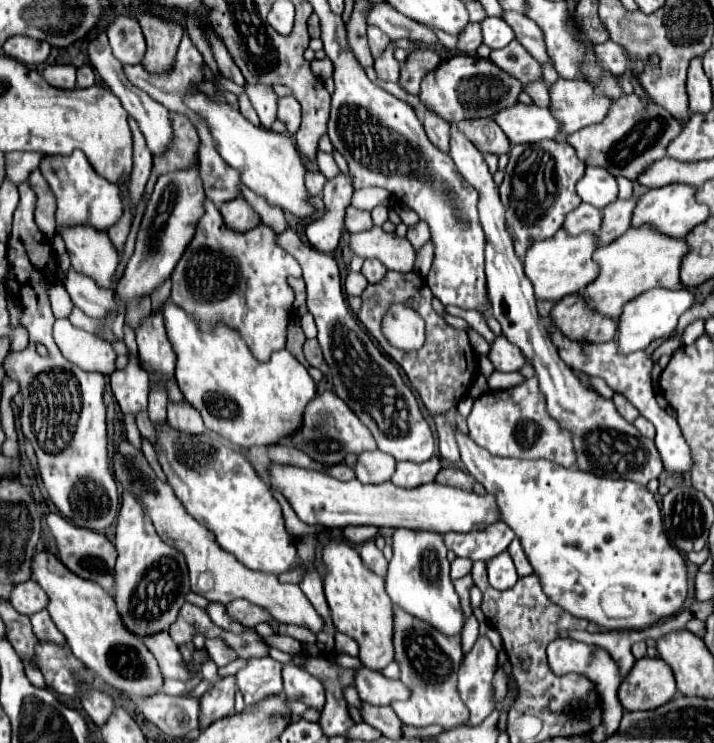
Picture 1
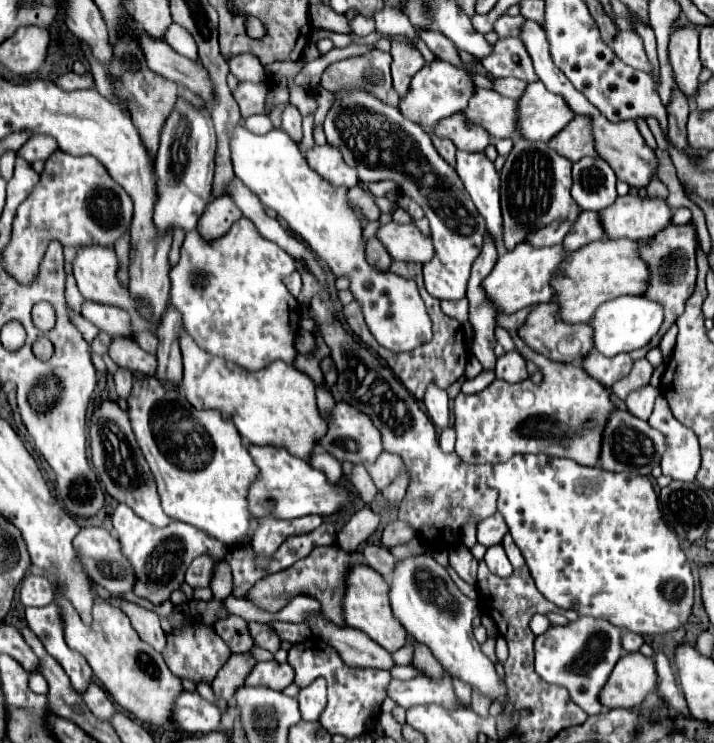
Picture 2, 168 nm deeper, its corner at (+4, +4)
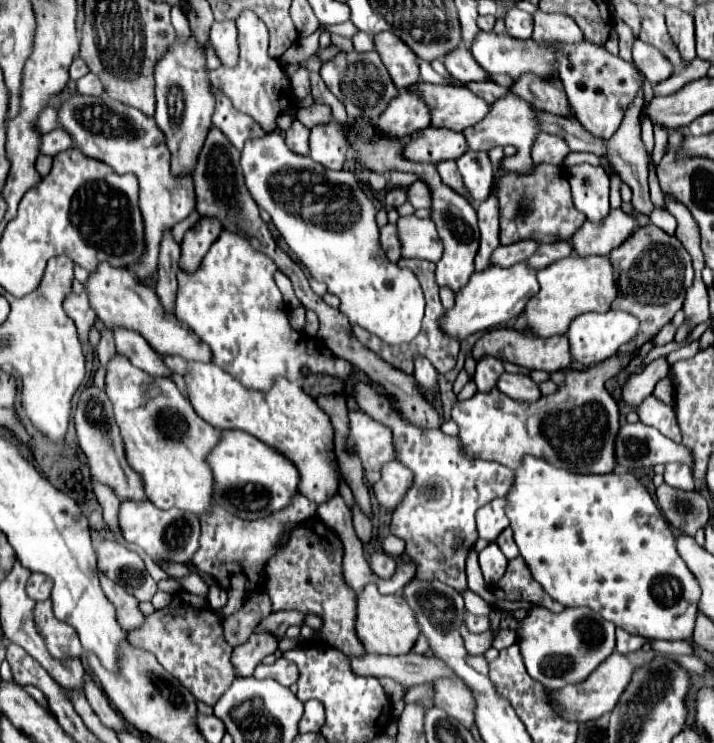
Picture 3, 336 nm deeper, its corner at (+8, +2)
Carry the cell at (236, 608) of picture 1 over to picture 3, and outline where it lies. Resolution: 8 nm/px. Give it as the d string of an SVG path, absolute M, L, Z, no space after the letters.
M318 517L296 525L292 529L288 545L280 549L266 565L266 575L270 575L272 611L296 609L302 613L314 613L322 617L326 625L324 629L320 629L322 641L334 645L346 655L360 655L364 653L364 647L354 633L356 593L352 587L348 587L342 575L342 557L342 541Z

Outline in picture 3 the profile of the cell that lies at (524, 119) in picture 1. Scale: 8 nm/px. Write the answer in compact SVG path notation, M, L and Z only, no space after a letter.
M416 83L410 89L416 89L426 99L432 109L432 125L436 127L464 131L466 127L482 121L482 117L492 109L488 101L466 87Z

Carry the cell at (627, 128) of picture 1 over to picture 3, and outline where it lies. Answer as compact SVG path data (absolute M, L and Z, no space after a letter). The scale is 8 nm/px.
M540 133L534 141L532 149L532 161L534 163L552 163L552 165L562 165L566 155L570 153L570 147L566 141L558 135L550 133Z

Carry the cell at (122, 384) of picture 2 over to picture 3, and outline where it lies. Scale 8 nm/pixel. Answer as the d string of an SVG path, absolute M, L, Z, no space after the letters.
M106 327L106 329L102 331L102 341L100 341L100 345L98 345L98 359L100 359L100 365L108 365L114 355L116 355L114 339L112 339L110 329Z

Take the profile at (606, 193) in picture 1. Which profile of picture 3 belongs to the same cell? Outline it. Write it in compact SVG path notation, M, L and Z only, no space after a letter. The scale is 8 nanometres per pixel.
M582 163L568 169L568 181L576 209L580 209L590 221L602 221L610 211L608 173L602 167Z

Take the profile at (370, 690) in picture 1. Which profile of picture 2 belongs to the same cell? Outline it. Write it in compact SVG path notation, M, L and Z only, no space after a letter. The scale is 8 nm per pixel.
M418 675L410 681L390 681L388 697L392 697L402 707L414 707L414 705L430 705L438 703L446 709L462 707L462 701L454 693L452 679L444 675L442 679L432 679L428 675Z

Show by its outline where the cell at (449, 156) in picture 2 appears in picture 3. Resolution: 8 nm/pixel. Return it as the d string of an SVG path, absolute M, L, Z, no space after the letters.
M440 161L440 163L436 165L436 169L438 169L438 173L440 173L440 177L442 177L442 181L444 181L446 185L454 187L454 189L456 189L458 193L462 193L462 195L468 195L466 189L464 189L464 185L462 185L462 177L460 177L460 173L458 173L456 161Z

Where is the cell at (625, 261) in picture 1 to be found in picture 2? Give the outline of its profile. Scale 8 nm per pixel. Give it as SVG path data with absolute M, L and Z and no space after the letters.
M604 239L588 243L586 247L570 253L558 267L552 279L558 313L566 323L588 323L600 303L620 295L642 295L646 291L648 267L638 255L638 241L630 239Z

